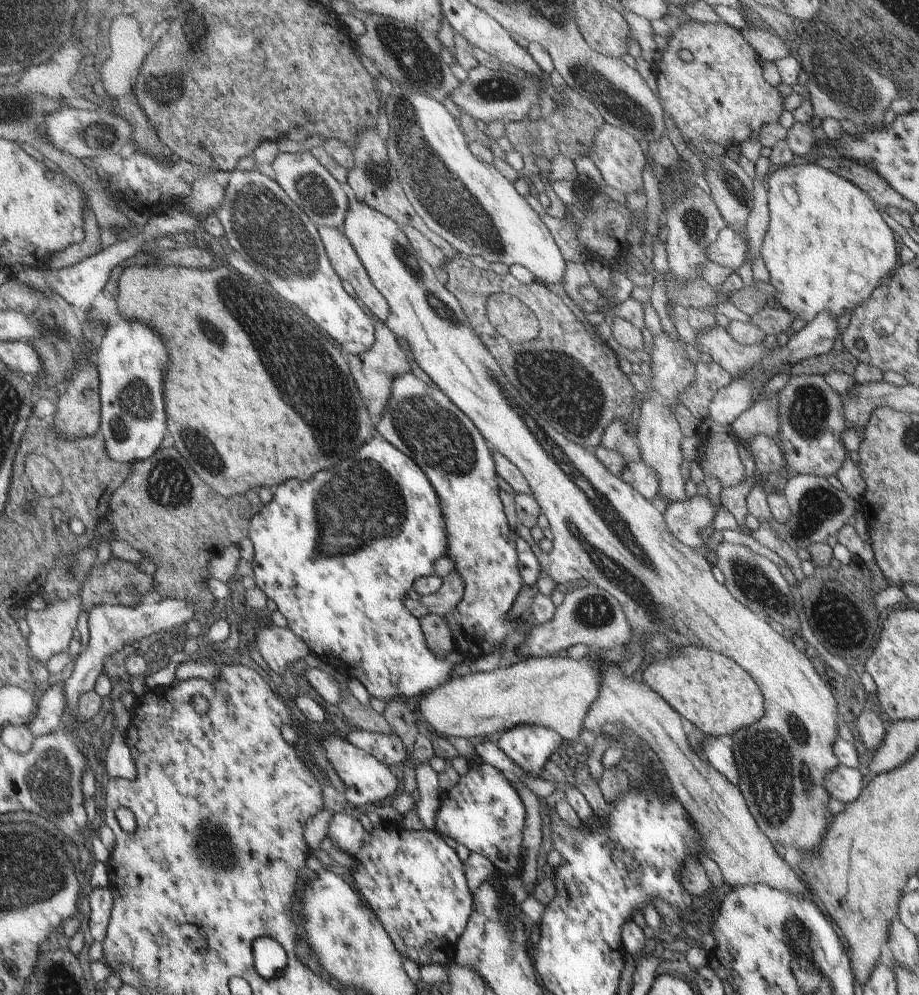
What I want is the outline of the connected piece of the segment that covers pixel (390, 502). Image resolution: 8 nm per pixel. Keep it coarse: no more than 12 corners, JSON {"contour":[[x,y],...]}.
{"contour":[[378,430],[254,518],[256,586],[328,666],[414,701],[466,658],[404,610],[440,498]]}

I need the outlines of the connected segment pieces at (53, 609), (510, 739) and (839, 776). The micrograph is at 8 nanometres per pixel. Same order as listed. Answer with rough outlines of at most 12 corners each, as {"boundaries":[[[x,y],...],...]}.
{"boundaries":[[[80,593],[30,615],[30,643],[46,663],[68,651],[84,610]],[[525,723],[496,744],[526,773],[561,754],[552,727]],[[840,763],[826,776],[830,798],[851,803],[867,781],[858,769]]]}

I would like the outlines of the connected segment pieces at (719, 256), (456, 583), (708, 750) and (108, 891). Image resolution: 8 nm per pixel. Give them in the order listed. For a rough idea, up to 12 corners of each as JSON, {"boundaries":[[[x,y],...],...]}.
{"boundaries":[[[727,223],[707,249],[710,261],[741,272],[747,240]],[[456,569],[438,592],[421,596],[429,613],[449,616],[465,594]],[[717,737],[701,744],[710,766],[740,786],[732,749]],[[111,885],[91,893],[91,932],[109,937],[115,897]]]}

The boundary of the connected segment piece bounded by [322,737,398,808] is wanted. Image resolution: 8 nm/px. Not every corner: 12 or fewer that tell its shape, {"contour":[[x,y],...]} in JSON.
{"contour":[[322,742],[351,808],[394,794],[392,770],[350,744]]}

